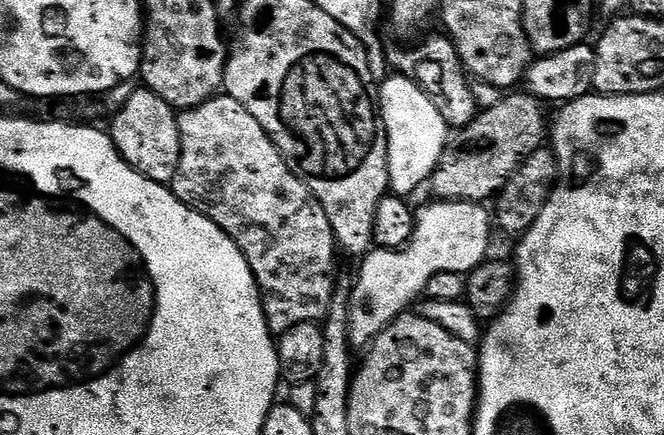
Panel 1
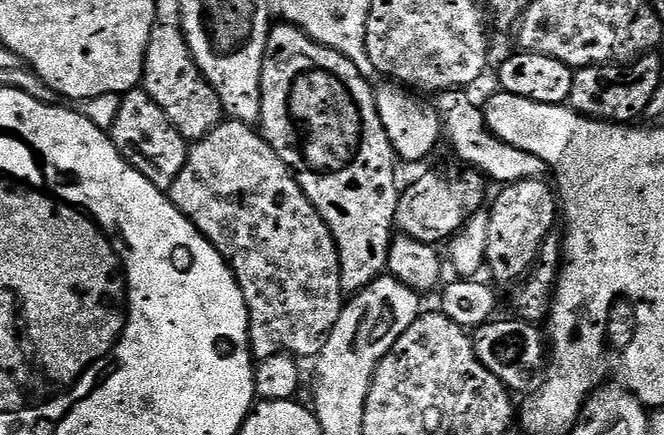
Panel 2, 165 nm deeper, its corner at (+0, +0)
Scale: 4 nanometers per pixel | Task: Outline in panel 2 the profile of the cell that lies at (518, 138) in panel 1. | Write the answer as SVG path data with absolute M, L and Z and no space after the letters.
M464 170L457 176L439 176L436 172L424 172L409 188L400 193L396 211L395 231L420 242L436 246L439 240L451 241L475 212L481 211L489 199L485 177L476 170Z

